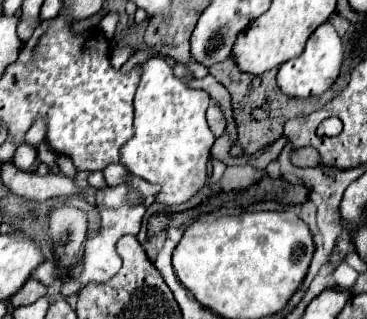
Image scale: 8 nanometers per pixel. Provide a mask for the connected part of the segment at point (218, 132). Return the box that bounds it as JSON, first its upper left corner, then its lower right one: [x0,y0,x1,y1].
[206,102,226,138]

